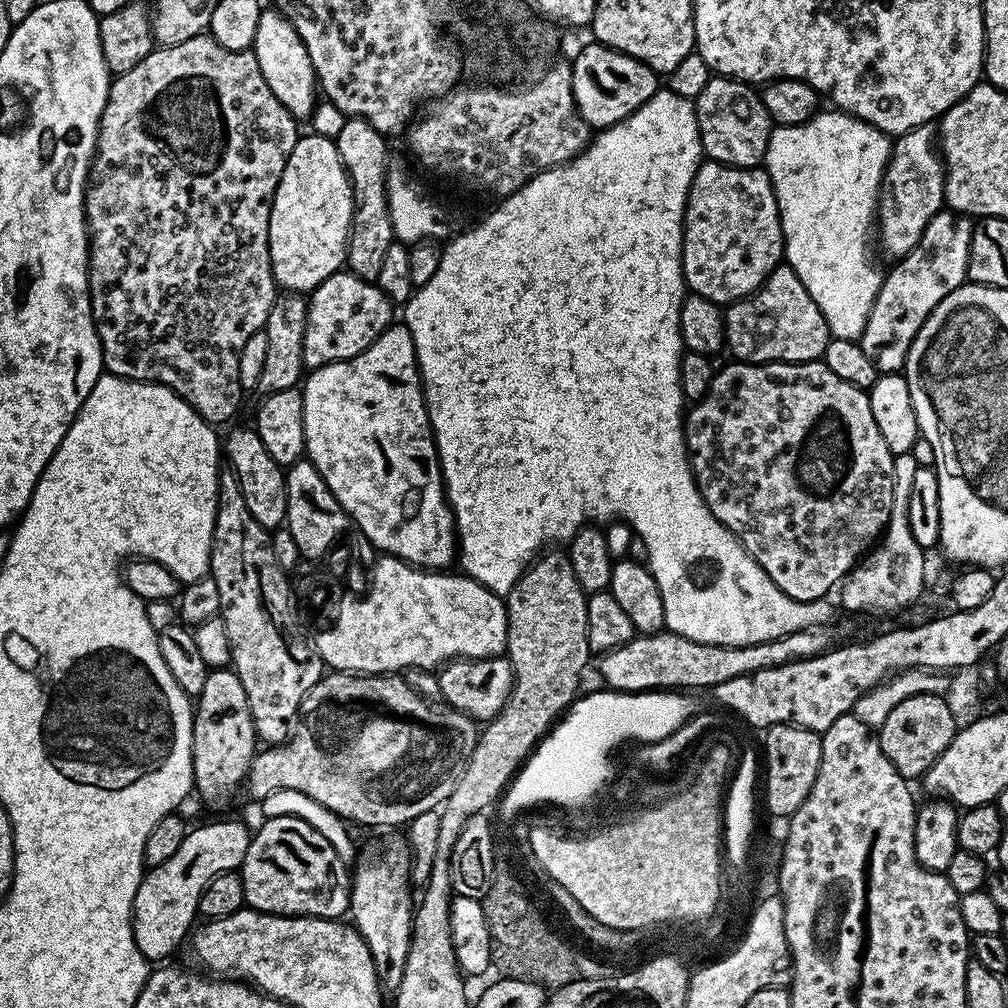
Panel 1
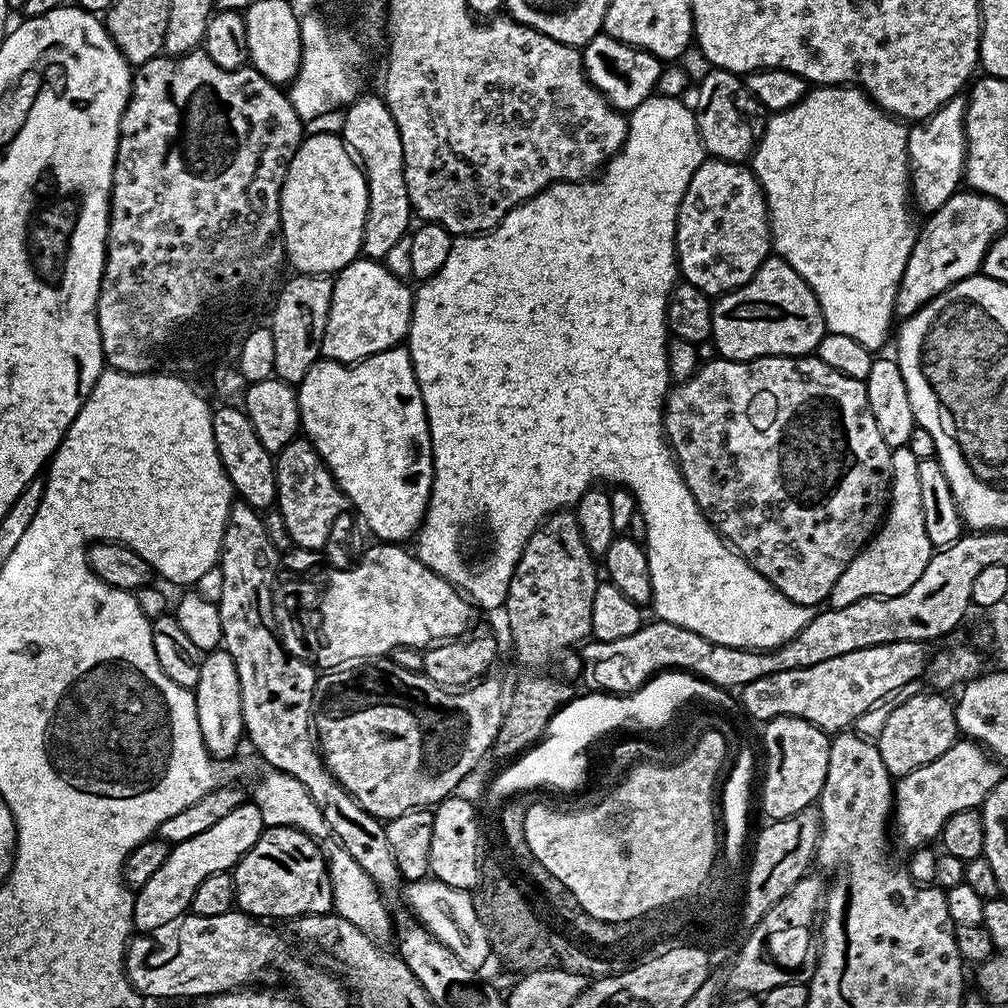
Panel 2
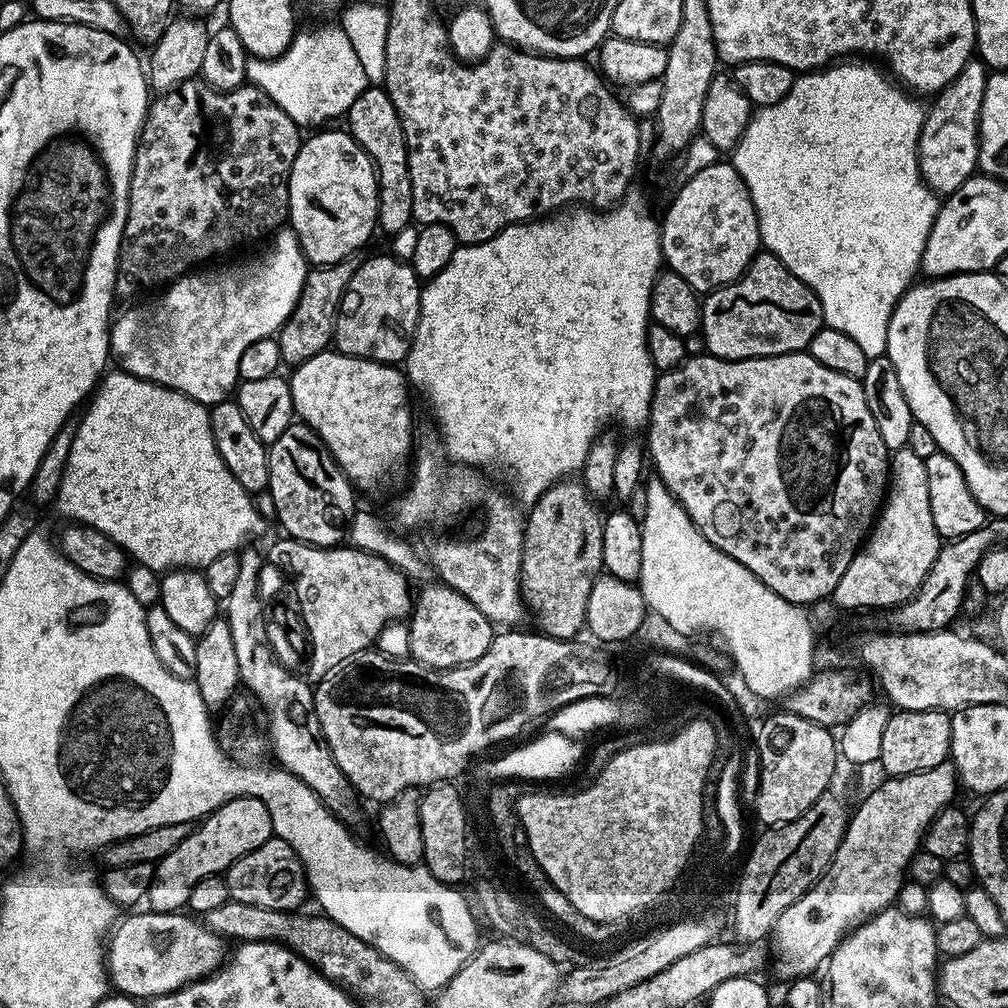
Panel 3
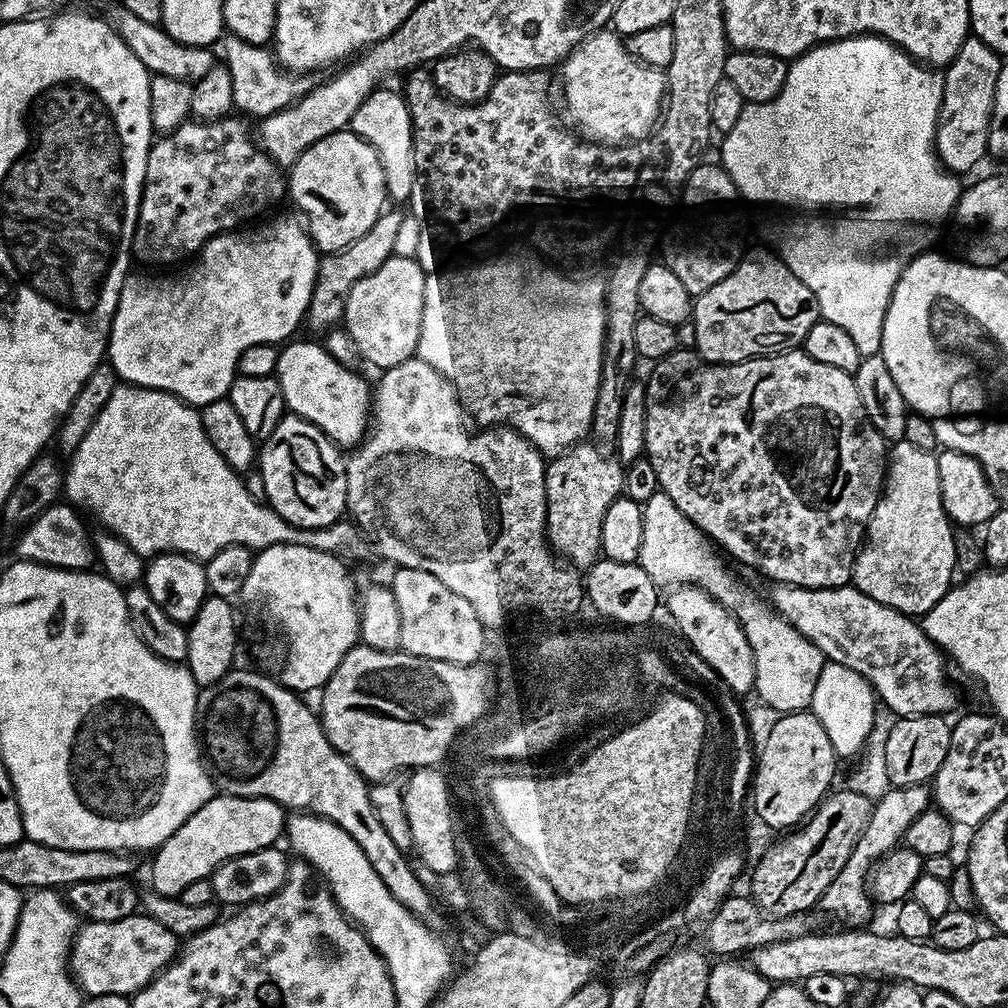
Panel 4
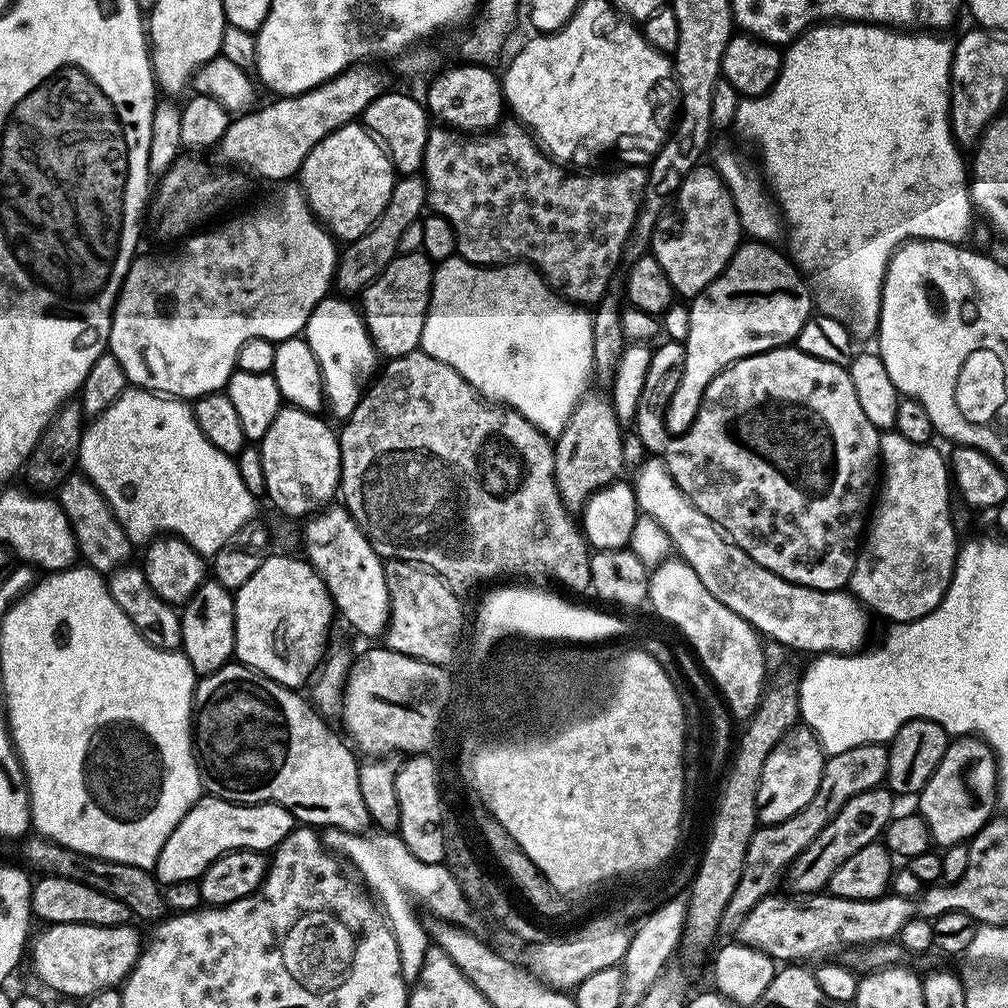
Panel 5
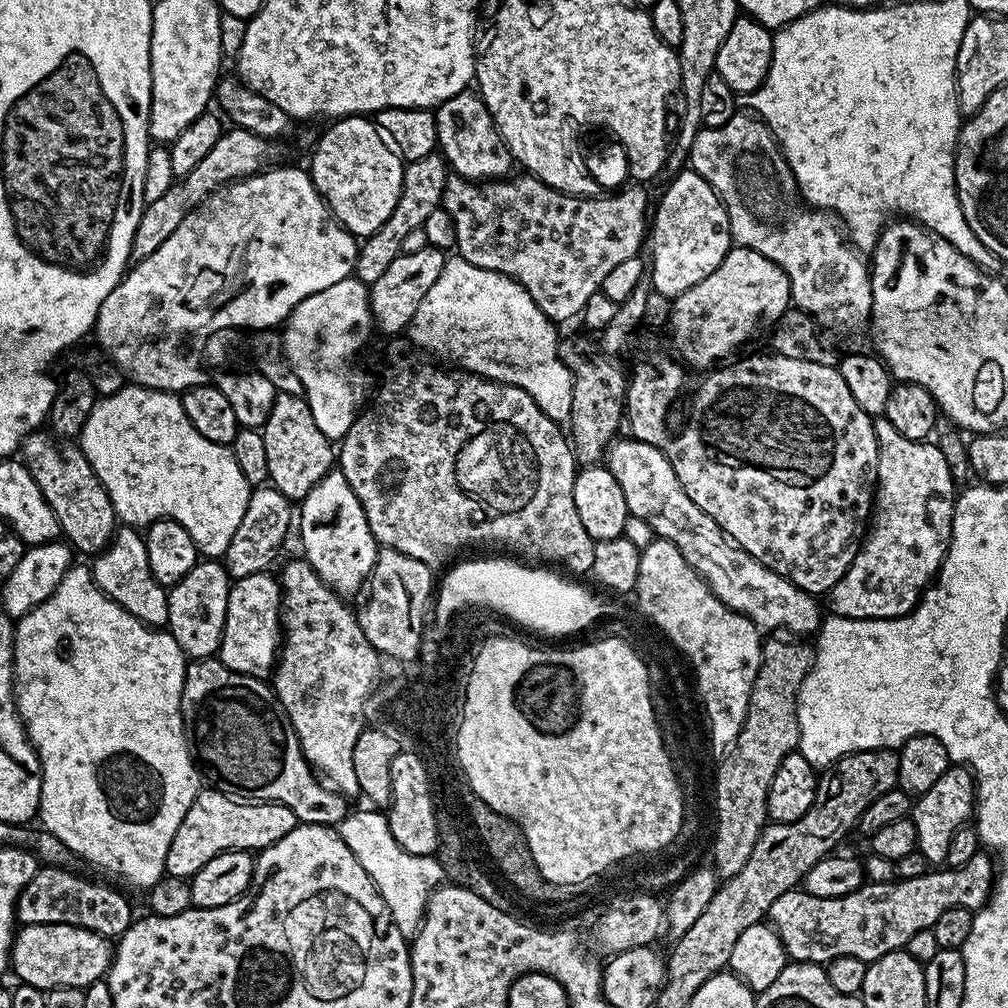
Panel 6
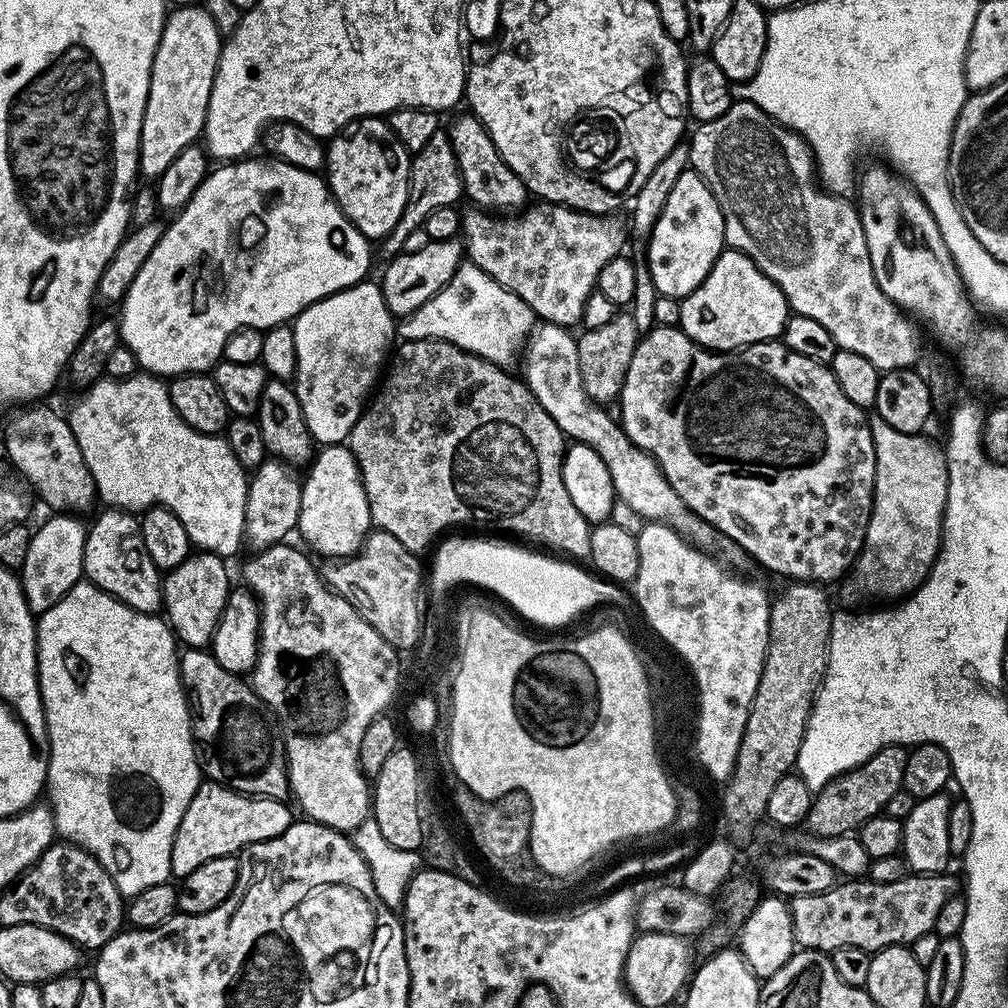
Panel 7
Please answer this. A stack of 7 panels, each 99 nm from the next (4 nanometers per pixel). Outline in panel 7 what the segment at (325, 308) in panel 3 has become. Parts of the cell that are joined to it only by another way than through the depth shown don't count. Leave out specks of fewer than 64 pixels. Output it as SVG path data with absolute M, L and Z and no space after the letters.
M447 131L436 132L426 141L426 146L418 150L411 157L408 165L408 201L406 210L394 226L390 234L379 241L378 252L384 255L384 258L391 258L400 255L406 246L406 238L409 234L414 234L414 230L423 228L426 218L430 218L433 210L439 210L442 206L459 205L464 196L464 182L462 174L458 168L458 158L454 154L452 137Z

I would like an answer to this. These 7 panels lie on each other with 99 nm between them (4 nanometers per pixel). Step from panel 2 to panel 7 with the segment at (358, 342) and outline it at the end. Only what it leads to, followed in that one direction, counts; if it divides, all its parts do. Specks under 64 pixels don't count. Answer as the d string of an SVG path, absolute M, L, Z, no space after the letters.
M459 239L455 240L429 240L422 250L413 252L401 252L387 261L388 269L384 272L384 280L379 281L380 289L384 295L384 301L393 317L415 317L429 302L454 278L456 271L460 269L466 253L464 245Z

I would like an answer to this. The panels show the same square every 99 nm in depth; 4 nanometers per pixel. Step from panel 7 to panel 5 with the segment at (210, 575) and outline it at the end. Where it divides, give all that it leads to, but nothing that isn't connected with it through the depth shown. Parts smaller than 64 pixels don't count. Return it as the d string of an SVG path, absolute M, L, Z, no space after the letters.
M215 578L205 579L194 590L194 594L182 605L180 625L182 626L182 649L185 658L195 670L197 677L209 676L233 659L236 650L236 631L234 630L233 589L222 586Z

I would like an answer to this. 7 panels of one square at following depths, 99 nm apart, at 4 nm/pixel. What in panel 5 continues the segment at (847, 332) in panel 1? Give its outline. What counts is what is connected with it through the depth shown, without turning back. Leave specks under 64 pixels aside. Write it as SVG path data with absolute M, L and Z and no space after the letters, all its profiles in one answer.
M821 22L801 32L791 44L787 45L786 51L782 56L780 73L772 89L761 96L741 99L740 105L738 106L738 114L736 115L736 122L734 125L735 131L740 131L748 140L756 139L756 144L760 147L760 156L758 155L758 160L762 165L765 181L769 189L774 193L774 199L780 209L783 223L786 225L786 240L788 236L788 244L792 247L792 252L790 251L791 259L795 261L805 273L813 272L813 274L820 279L820 284L828 291L829 298L832 299L842 311L852 312L852 320L849 319L847 325L848 331L856 338L860 338L860 336L875 337L877 335L878 325L880 323L880 295L884 289L884 275L888 269L890 258L896 253L897 248L899 248L901 244L906 243L907 240L950 240L953 242L964 242L967 241L964 239L967 238L968 231L972 228L974 209L972 207L972 194L970 191L970 172L966 167L965 157L964 160L960 157L961 149L958 147L956 139L952 137L952 127L948 121L948 89L952 83L952 49L954 44L951 39L948 41L944 36L947 35L933 34L928 30L897 30L892 26L866 24L863 22Z

